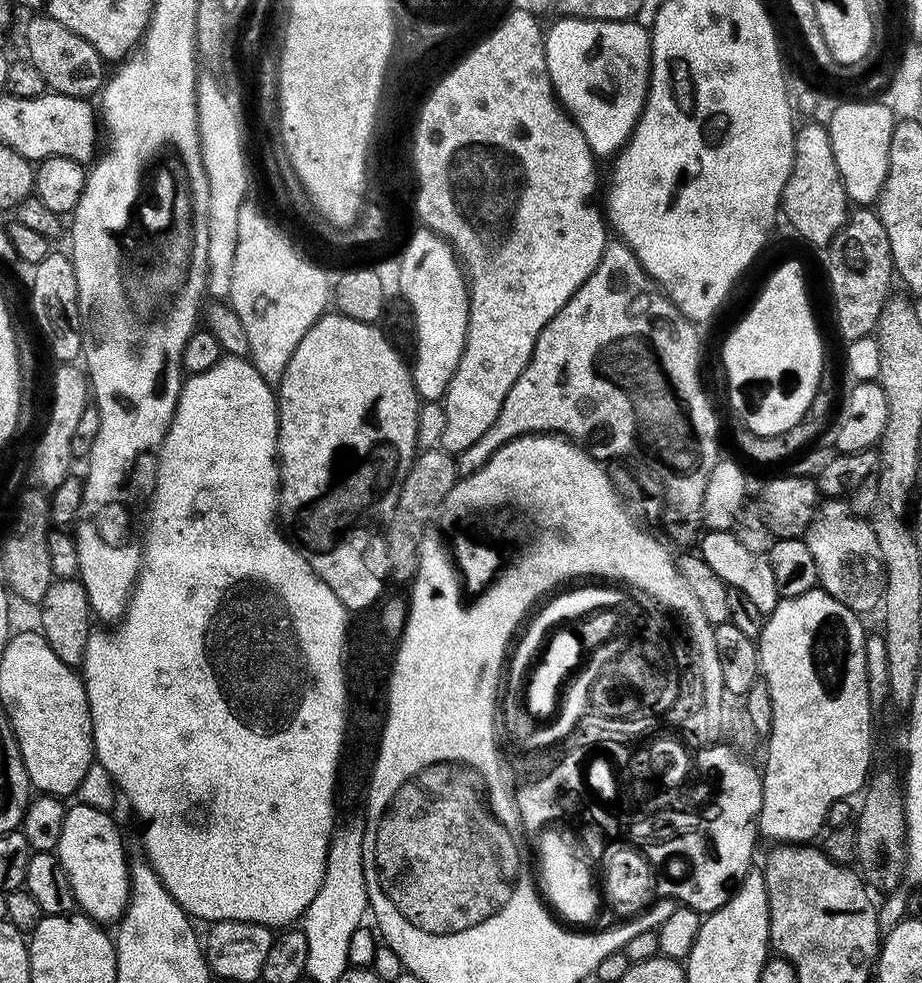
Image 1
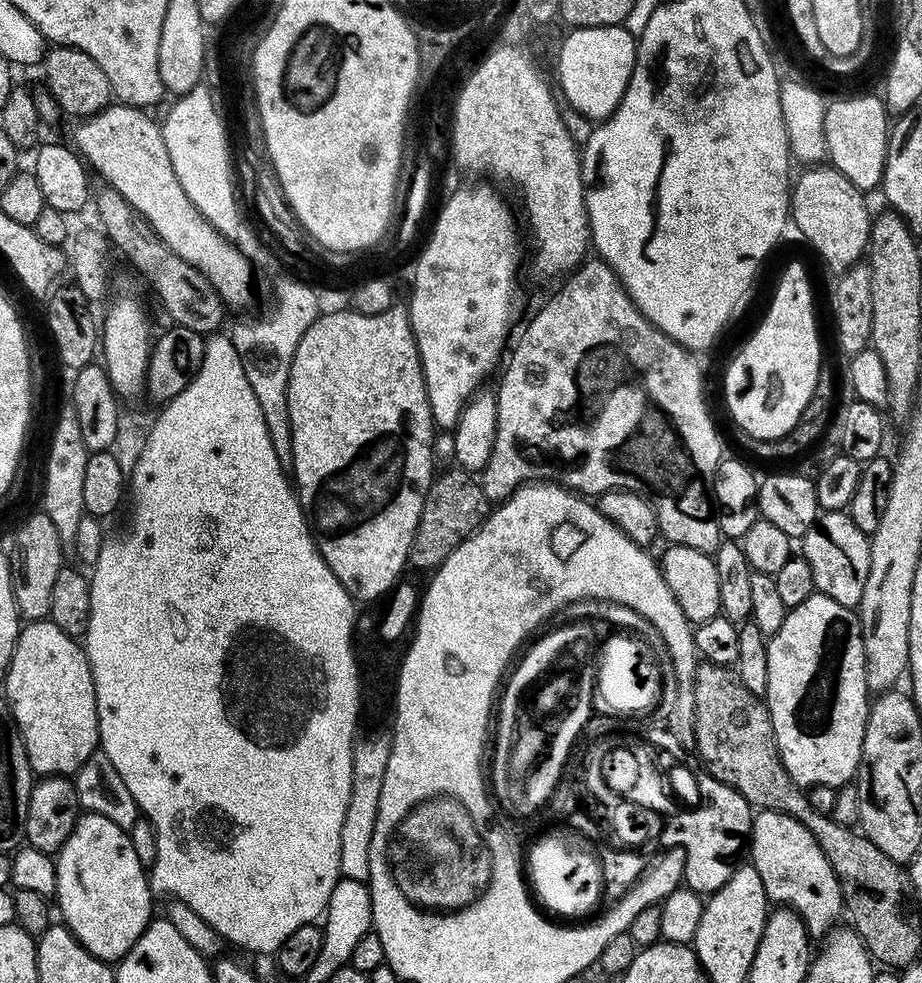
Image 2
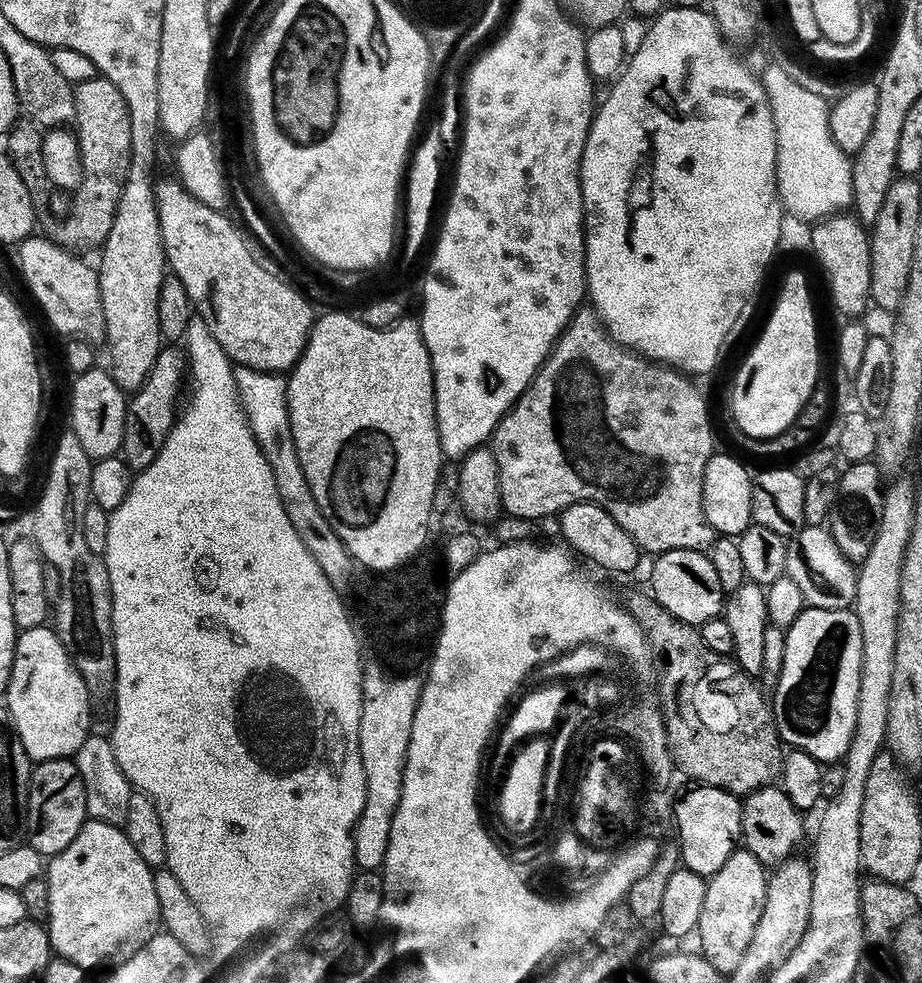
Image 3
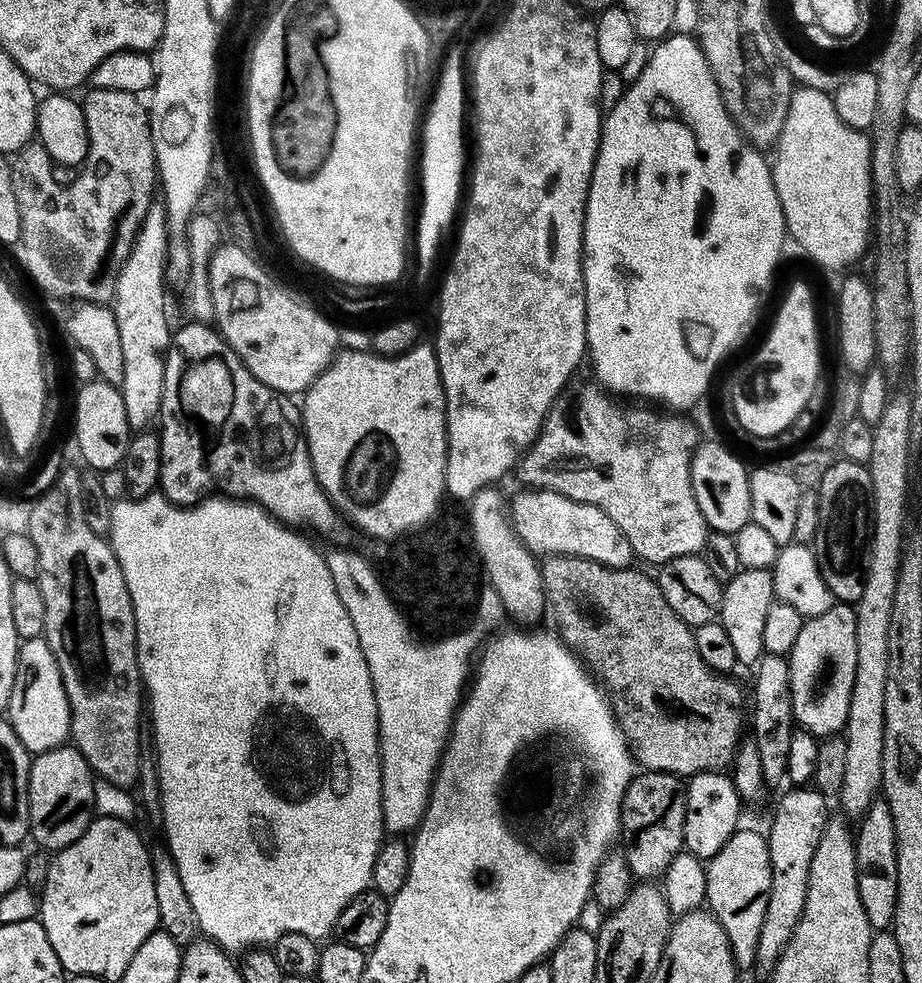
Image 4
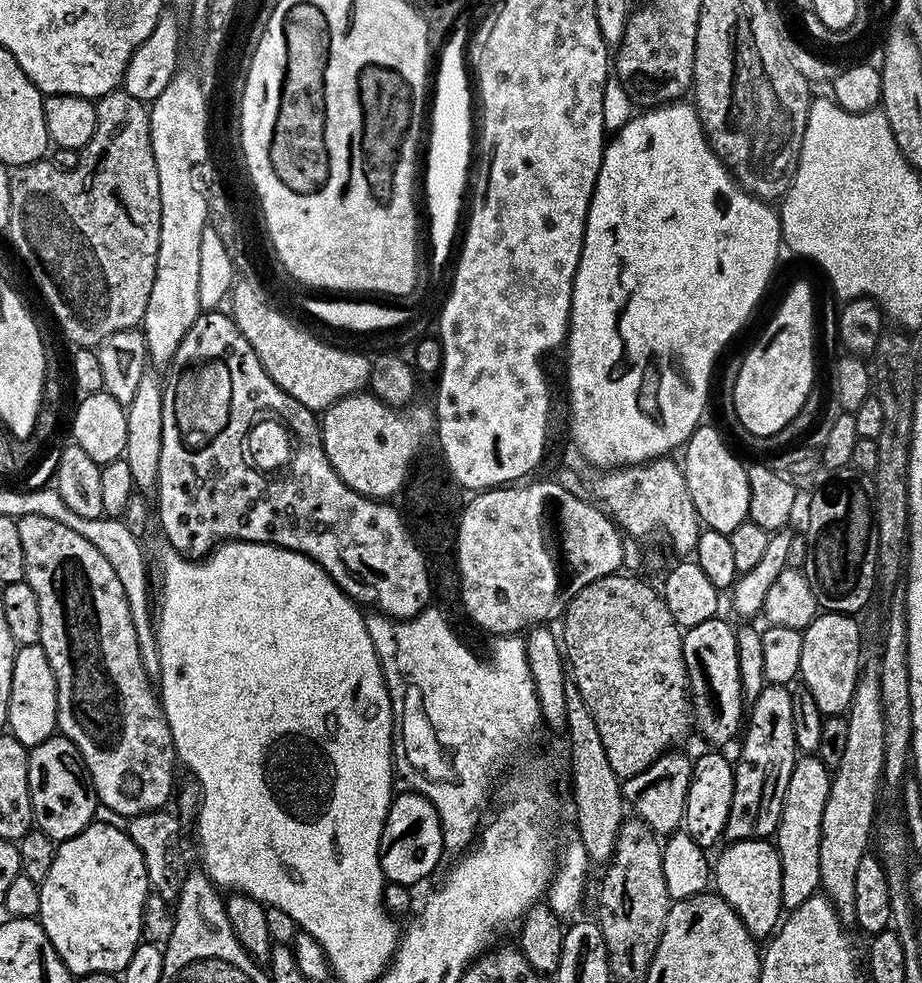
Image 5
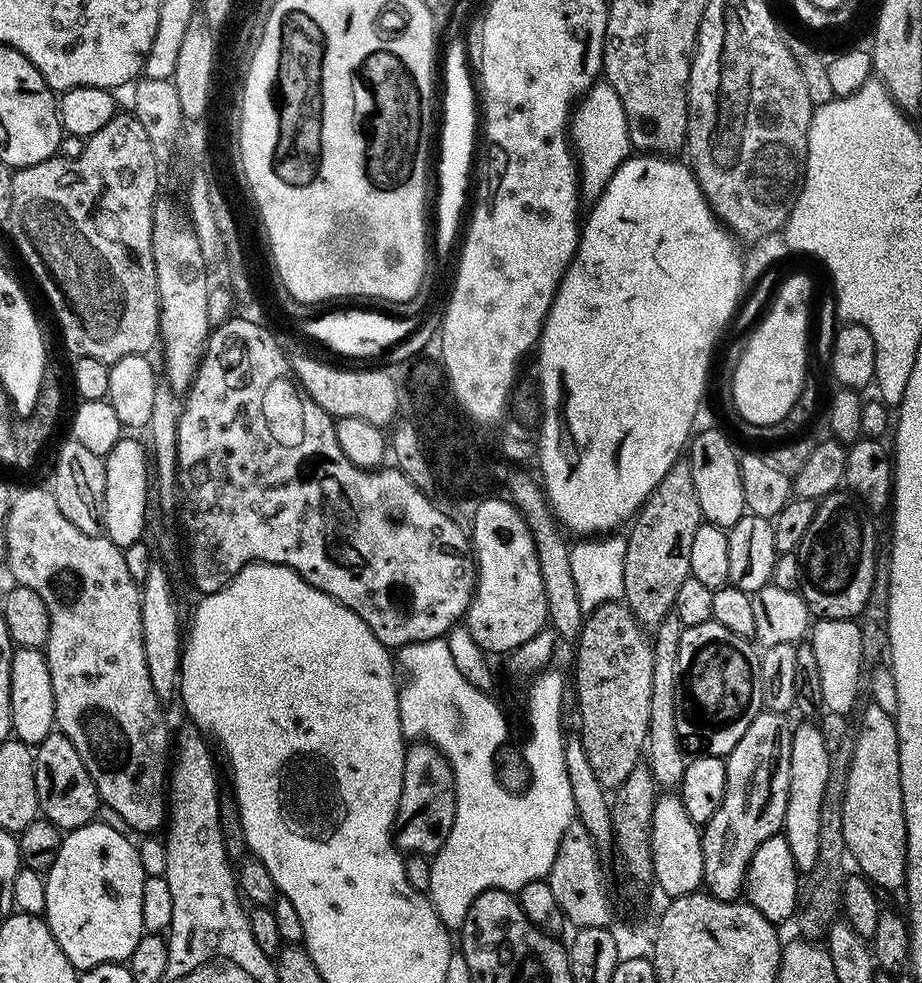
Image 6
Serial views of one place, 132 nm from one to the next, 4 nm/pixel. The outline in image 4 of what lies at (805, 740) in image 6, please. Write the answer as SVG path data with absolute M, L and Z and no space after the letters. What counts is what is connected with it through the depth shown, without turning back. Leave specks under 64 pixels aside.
M792 786L789 789L789 792L777 802L772 825L769 826L768 832L766 831L772 877L770 902L766 902L766 918L762 918L762 944L765 949L773 950L779 950L788 943L789 936L802 918L806 906L810 861L814 859L814 850L818 850L818 842L822 842L824 828L830 819L829 801L815 787Z

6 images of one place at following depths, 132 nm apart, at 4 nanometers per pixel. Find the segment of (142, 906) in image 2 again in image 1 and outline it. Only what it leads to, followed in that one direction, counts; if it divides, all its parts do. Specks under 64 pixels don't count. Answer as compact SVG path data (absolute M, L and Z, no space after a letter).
M79 802L73 805L64 813L62 838L55 853L66 870L72 893L76 895L76 903L83 915L97 922L103 921L103 916L119 917L130 895L130 864L127 859L124 861L124 840L107 811Z

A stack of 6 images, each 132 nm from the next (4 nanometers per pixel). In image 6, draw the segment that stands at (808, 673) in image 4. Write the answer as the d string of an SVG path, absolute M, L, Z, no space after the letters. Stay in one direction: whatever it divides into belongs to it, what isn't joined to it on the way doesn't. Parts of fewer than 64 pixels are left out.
M817 619L810 628L810 645L818 662L822 686L822 704L827 711L847 717L856 704L856 695L862 690L860 668L865 667L862 656L862 634L856 620Z

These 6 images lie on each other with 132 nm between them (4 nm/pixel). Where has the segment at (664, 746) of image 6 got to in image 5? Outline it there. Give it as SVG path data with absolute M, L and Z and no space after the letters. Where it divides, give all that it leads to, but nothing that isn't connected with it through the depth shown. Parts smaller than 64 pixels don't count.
M669 750L659 756L654 763L646 766L638 774L623 781L623 800L629 809L634 811L635 819L642 821L651 832L661 838L667 838L684 823L686 794L690 790L693 757L687 756L684 750Z

